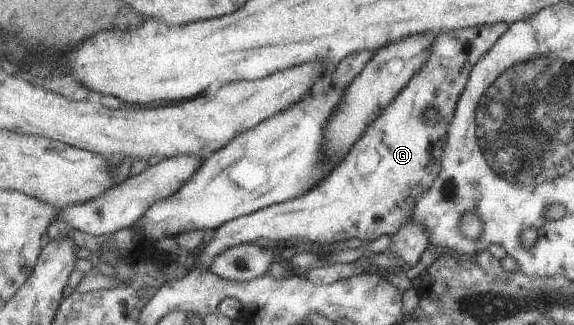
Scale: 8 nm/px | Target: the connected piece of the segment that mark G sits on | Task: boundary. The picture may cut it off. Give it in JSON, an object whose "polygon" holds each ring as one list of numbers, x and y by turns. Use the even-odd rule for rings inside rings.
{"polygon":[[495,23,466,29,440,31,431,43,429,54,421,70,414,74,409,82,395,95,395,98,378,114,378,117,365,129,365,132,354,142,341,162,333,167,314,187,301,196,287,199,279,204,269,205,218,226,213,236,202,250,195,250,189,261,190,266,207,269,209,263,222,250,239,243,252,243,257,238,263,240,289,240,299,238,321,245,343,242,349,238,372,241,378,236,393,236,399,227,410,218,419,195,425,192,438,175,445,135,449,123,453,120,454,110,459,95,465,88,473,65,485,54,486,50,499,38,506,29,506,24],[433,107,441,117,436,125,421,120,423,109]]}

